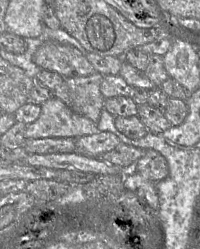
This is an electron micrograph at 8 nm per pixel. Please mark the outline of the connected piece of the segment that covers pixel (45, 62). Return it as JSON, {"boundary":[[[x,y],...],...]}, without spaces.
{"boundary":[[[47,40],[40,45],[33,61],[42,70],[54,71],[64,78],[89,76],[97,72],[79,50],[55,40]]]}

